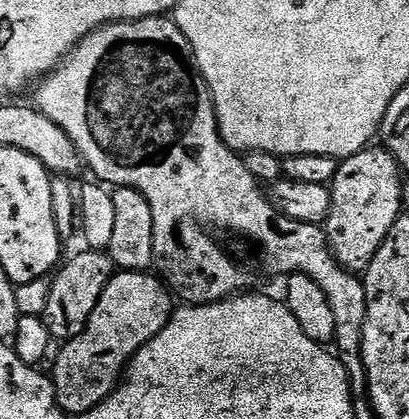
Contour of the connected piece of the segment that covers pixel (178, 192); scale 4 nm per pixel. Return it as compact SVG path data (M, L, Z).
M171 16L143 17L137 21L109 21L107 25L101 26L100 29L96 29L90 35L86 35L86 39L79 41L64 56L64 60L35 86L35 89L35 108L47 115L54 123L58 123L58 127L62 127L62 131L66 131L66 135L72 140L77 153L80 154L83 164L87 168L88 165L92 168L92 173L96 176L93 178L97 182L109 187L136 189L150 203L152 214L154 215L154 255L152 256L152 264L155 272L159 274L169 290L179 300L180 297L184 300L181 302L188 305L213 305L216 301L225 301L227 297L237 296L241 291L247 290L251 286L248 285L252 281L251 275L238 262L231 261L228 258L227 251L208 234L208 228L229 229L232 233L241 233L242 236L249 237L260 248L260 253L264 256L265 263L274 272L284 273L283 275L301 273L318 283L318 286L325 292L326 299L329 300L331 310L334 311L334 331L336 332L334 349L335 347L337 349L335 349L335 352L338 354L340 362L346 367L349 378L356 383L364 381L364 363L360 359L362 331L366 323L366 291L364 290L363 280L357 274L345 269L339 259L332 254L332 249L328 245L328 235L321 226L298 223L298 219L290 219L285 213L280 212L276 204L272 202L271 196L265 190L264 193L260 190L263 189L262 182L254 179L254 175L250 175L250 167L246 167L244 157L239 152L233 151L222 139L220 128L218 127L218 119L216 118L214 99L210 95L210 87L200 73L198 63L194 59L194 51L186 39L186 35L182 35L182 31L176 26L175 20Z

